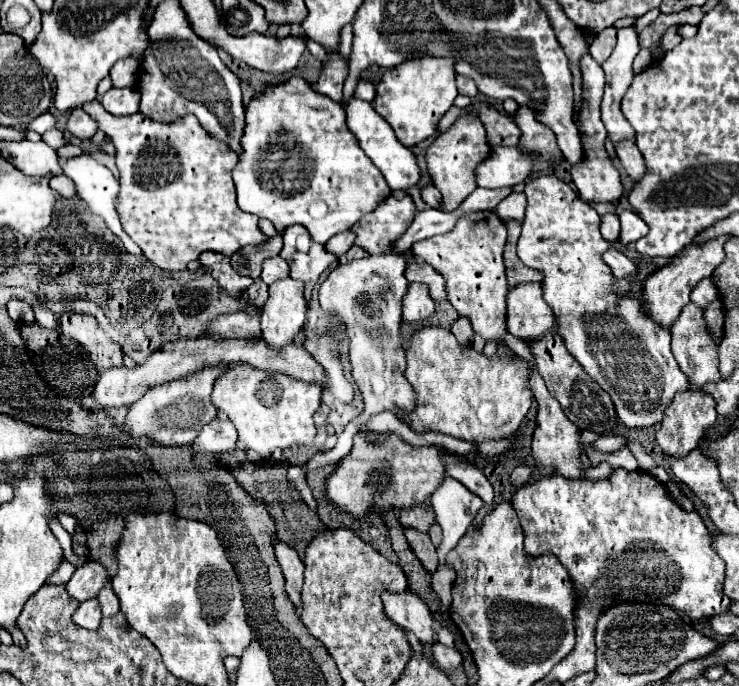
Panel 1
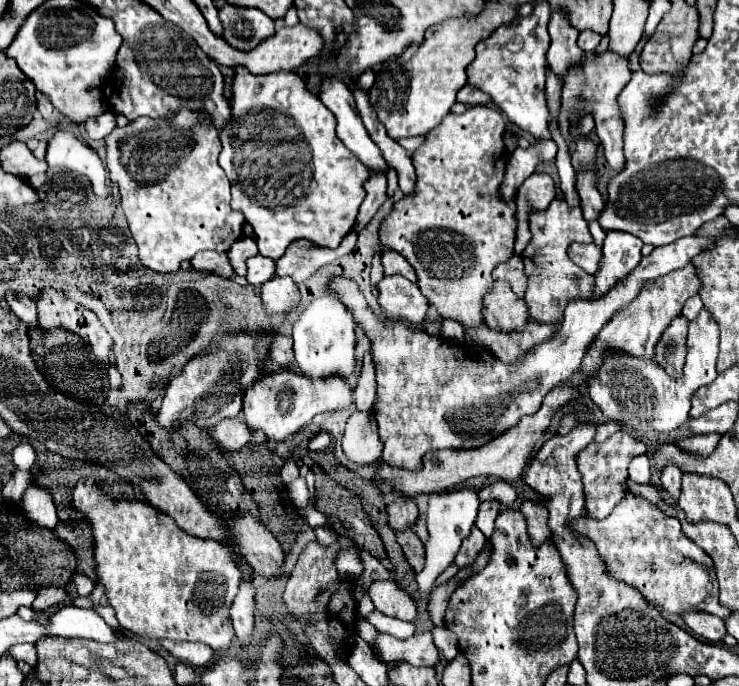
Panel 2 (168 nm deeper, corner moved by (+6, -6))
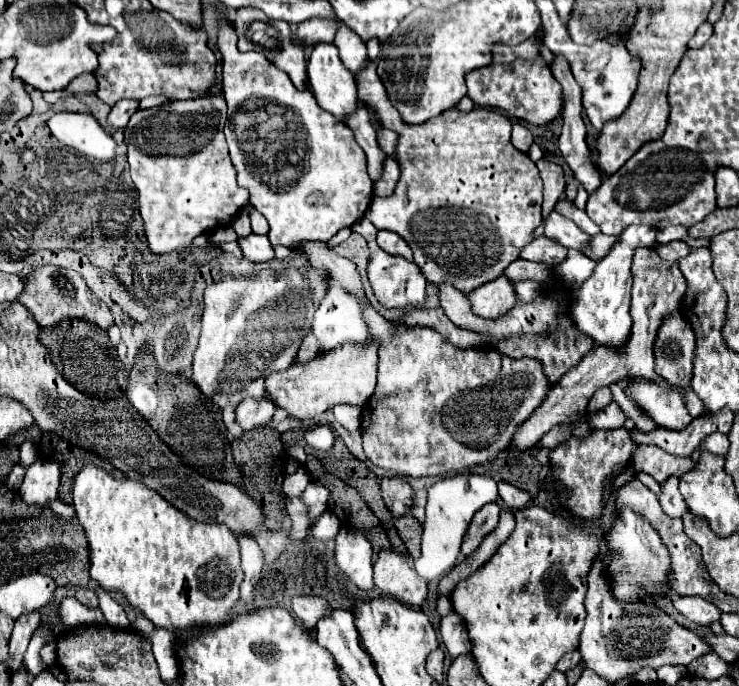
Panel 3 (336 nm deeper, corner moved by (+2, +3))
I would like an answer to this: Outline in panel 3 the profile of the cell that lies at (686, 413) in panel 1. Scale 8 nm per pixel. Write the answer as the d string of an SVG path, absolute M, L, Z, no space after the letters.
M670 477L666 483L662 483L662 493L660 493L660 505L666 515L670 517L682 517L684 511L688 511L684 497L678 491L678 477Z

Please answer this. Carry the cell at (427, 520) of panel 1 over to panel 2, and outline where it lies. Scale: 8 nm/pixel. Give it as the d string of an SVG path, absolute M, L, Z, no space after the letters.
M396 498L386 506L386 512L390 516L388 524L392 530L408 530L414 528L420 512L412 498Z

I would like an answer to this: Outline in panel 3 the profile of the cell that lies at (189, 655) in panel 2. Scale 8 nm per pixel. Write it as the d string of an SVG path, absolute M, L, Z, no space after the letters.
M68 597L60 603L60 623L64 623L66 627L78 627L78 625L92 625L92 623L100 623L104 625L106 619L102 615L100 609L90 609L86 605L82 605L80 601Z

